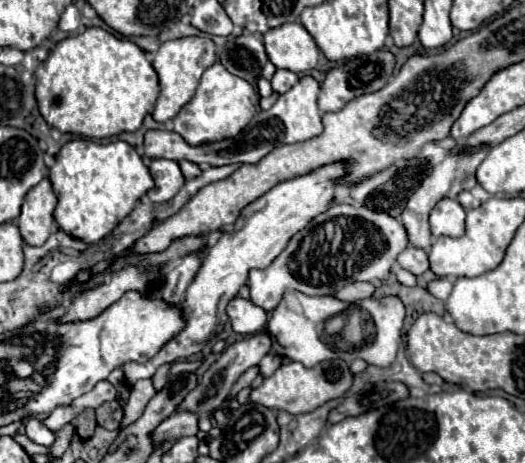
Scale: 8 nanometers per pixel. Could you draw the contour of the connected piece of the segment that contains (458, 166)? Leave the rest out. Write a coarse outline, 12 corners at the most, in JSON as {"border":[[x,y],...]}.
{"border":[[489,146],[449,154],[409,198],[401,222],[429,250],[429,212],[477,186]]}

